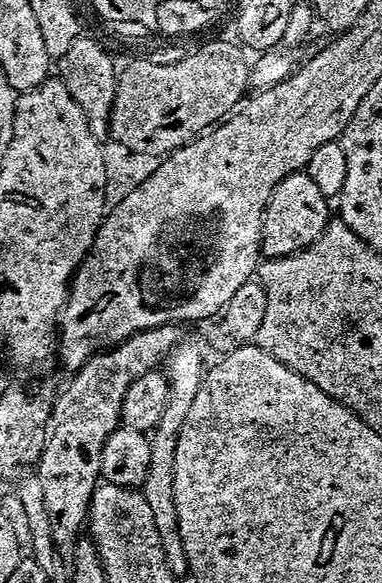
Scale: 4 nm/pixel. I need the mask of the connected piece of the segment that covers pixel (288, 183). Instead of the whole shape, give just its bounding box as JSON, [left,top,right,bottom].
[263,172,333,260]

